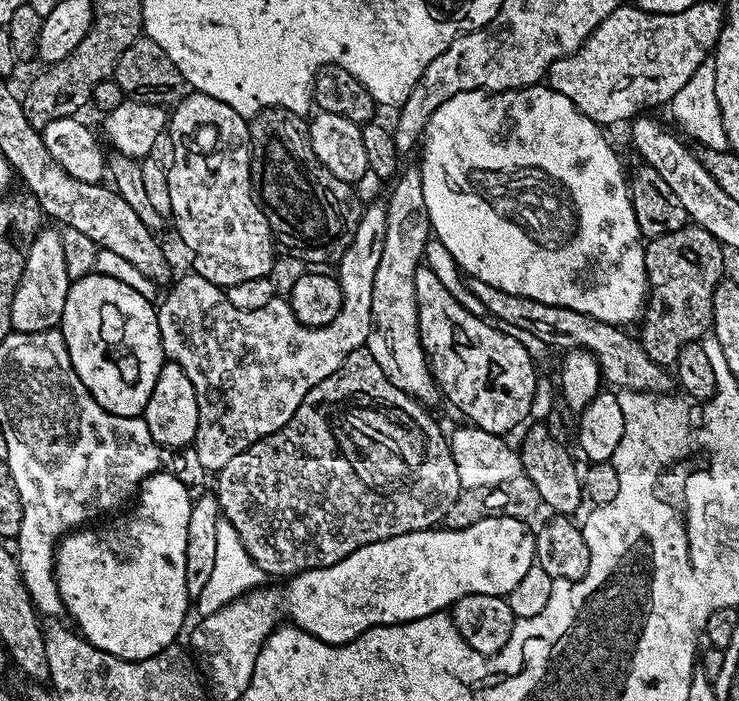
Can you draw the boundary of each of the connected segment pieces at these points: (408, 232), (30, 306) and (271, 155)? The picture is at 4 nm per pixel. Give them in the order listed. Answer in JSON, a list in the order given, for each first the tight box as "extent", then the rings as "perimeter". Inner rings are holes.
[{"extent":[366,166,442,406],"perimeter":[[[412,166],[406,170],[404,168],[392,186],[392,193],[389,194],[388,200],[386,199],[386,242],[382,242],[382,258],[378,262],[378,271],[374,273],[372,332],[368,336],[366,347],[370,354],[374,354],[374,362],[382,366],[386,378],[390,378],[390,382],[394,382],[398,390],[408,393],[425,406],[432,406],[436,399],[441,399],[442,393],[420,341],[420,301],[416,287],[416,269],[423,261],[420,259],[424,256],[428,236],[430,240],[432,223],[426,210],[426,198],[422,194],[422,174],[419,167]]]},{"extent":[10,226,70,332],"perimeter":[[[52,226],[41,227],[40,233],[32,240],[26,254],[26,266],[22,270],[22,278],[18,282],[18,290],[14,290],[14,306],[10,310],[13,329],[17,332],[45,332],[59,325],[62,314],[66,310],[66,298],[70,287],[70,277],[66,270],[66,256],[62,254],[62,238],[59,231]]]},{"extent":[248,108,362,266],"perimeter":[[[263,108],[251,117],[248,133],[252,135],[252,186],[256,199],[266,214],[275,243],[283,251],[285,248],[293,252],[308,266],[324,266],[327,260],[343,261],[362,211],[356,189],[334,178],[318,162],[308,137],[309,121],[286,109]]]}]

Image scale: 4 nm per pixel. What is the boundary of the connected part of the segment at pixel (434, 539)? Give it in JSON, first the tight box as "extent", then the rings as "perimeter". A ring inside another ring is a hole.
{"extent":[280,516,536,644],"perimeter":[[[487,516],[465,528],[437,526],[386,538],[382,542],[370,542],[370,546],[354,550],[354,554],[342,558],[342,562],[334,562],[334,566],[296,573],[285,583],[288,585],[280,596],[280,608],[292,619],[289,621],[295,627],[309,632],[314,638],[327,644],[348,644],[371,628],[414,622],[451,609],[458,598],[466,594],[507,597],[508,592],[526,578],[526,570],[536,564],[536,534],[528,527],[518,518]]]}

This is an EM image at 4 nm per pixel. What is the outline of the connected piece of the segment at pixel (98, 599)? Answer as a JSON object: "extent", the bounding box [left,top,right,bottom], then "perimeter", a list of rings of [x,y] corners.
{"extent":[54,470,193,660],"perimeter":[[[161,470],[144,480],[131,505],[132,513],[125,520],[85,526],[61,541],[54,565],[60,601],[64,603],[65,611],[76,619],[79,635],[98,650],[126,660],[140,660],[150,658],[180,640],[190,603],[186,590],[186,538],[193,503],[190,489],[169,470]]]}

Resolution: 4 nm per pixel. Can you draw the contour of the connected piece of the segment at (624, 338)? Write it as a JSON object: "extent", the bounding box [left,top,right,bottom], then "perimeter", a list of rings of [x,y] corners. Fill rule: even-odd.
{"extent":[467,279,674,394],"perimeter":[[[469,279],[467,283],[473,298],[485,308],[483,311],[493,321],[499,322],[517,333],[525,332],[525,334],[520,333],[525,337],[533,336],[534,339],[541,340],[544,344],[553,344],[554,347],[560,348],[559,350],[589,352],[598,362],[603,379],[607,383],[609,380],[614,386],[613,389],[661,394],[673,391],[674,380],[669,369],[663,364],[654,362],[646,354],[639,339],[633,333],[631,336],[623,327],[607,324],[598,318],[590,318],[586,314],[582,314],[578,310],[570,310],[566,306],[550,306],[546,302],[534,302],[534,298],[506,294],[506,290],[498,290],[481,280]]]}

